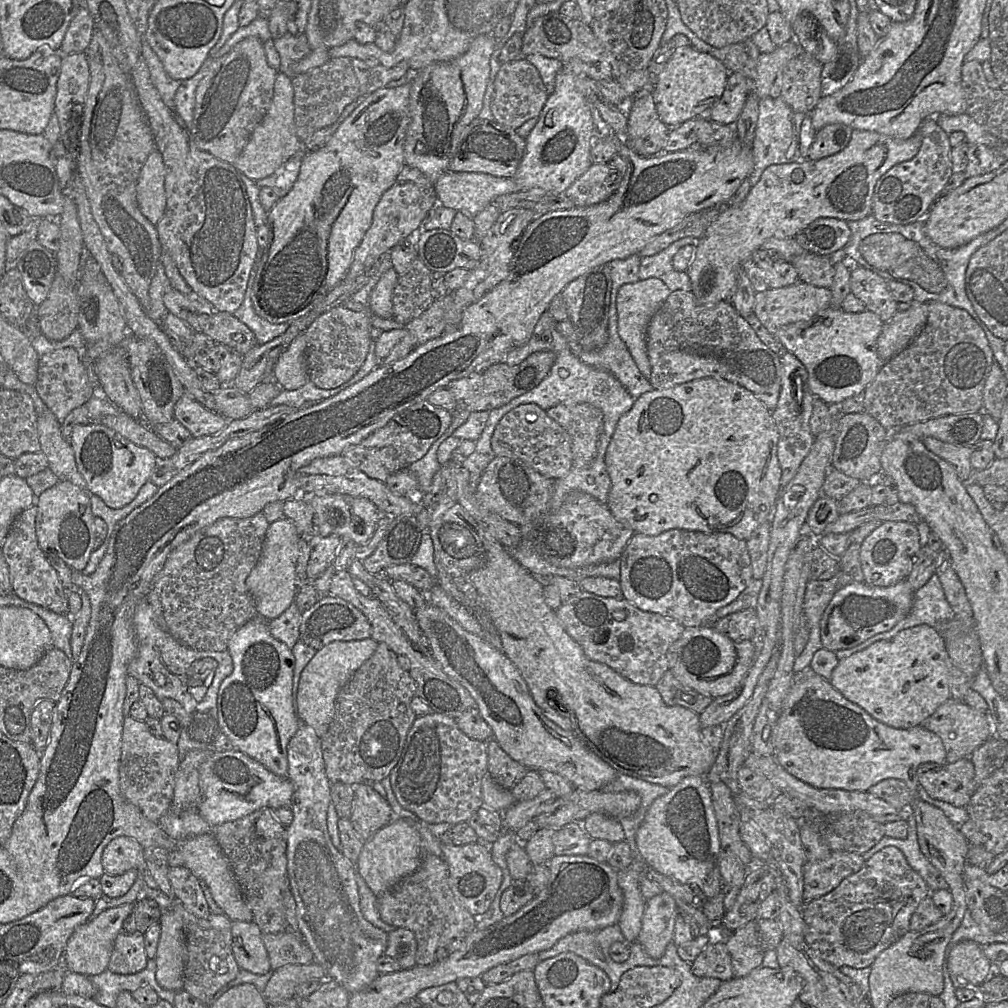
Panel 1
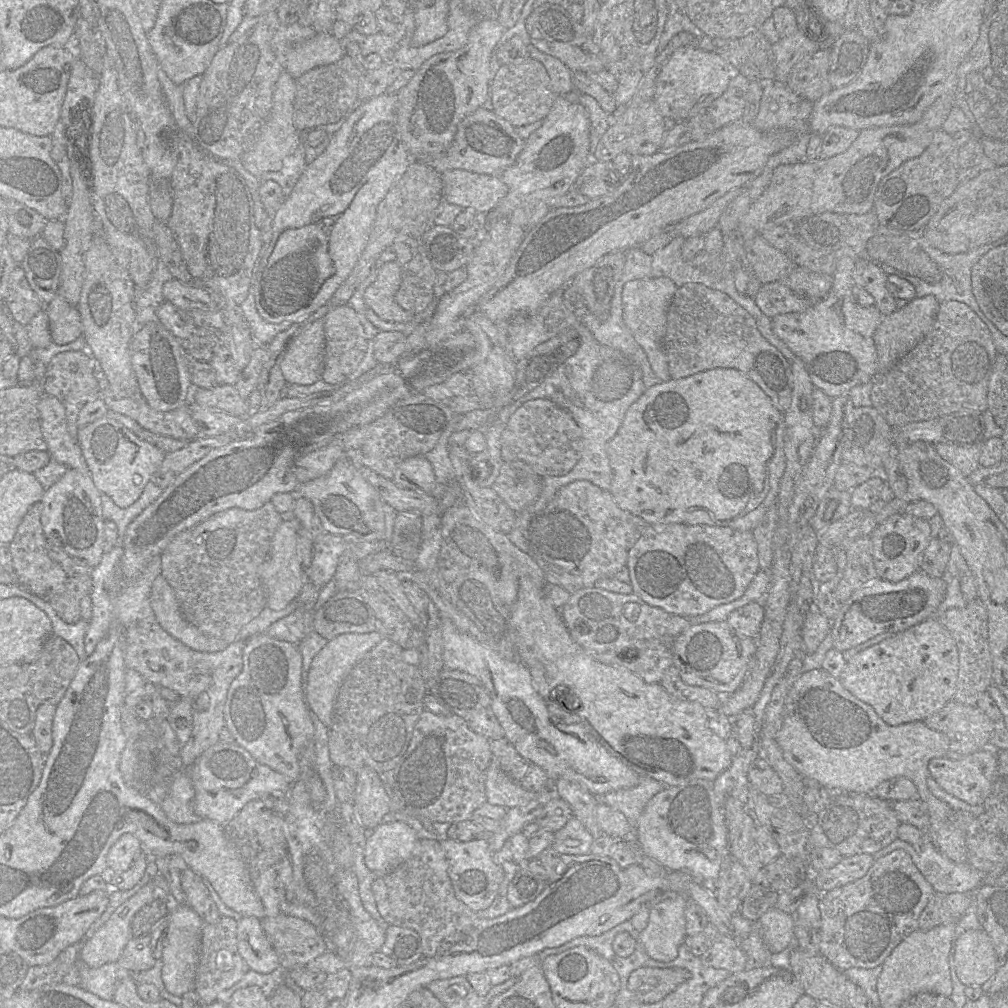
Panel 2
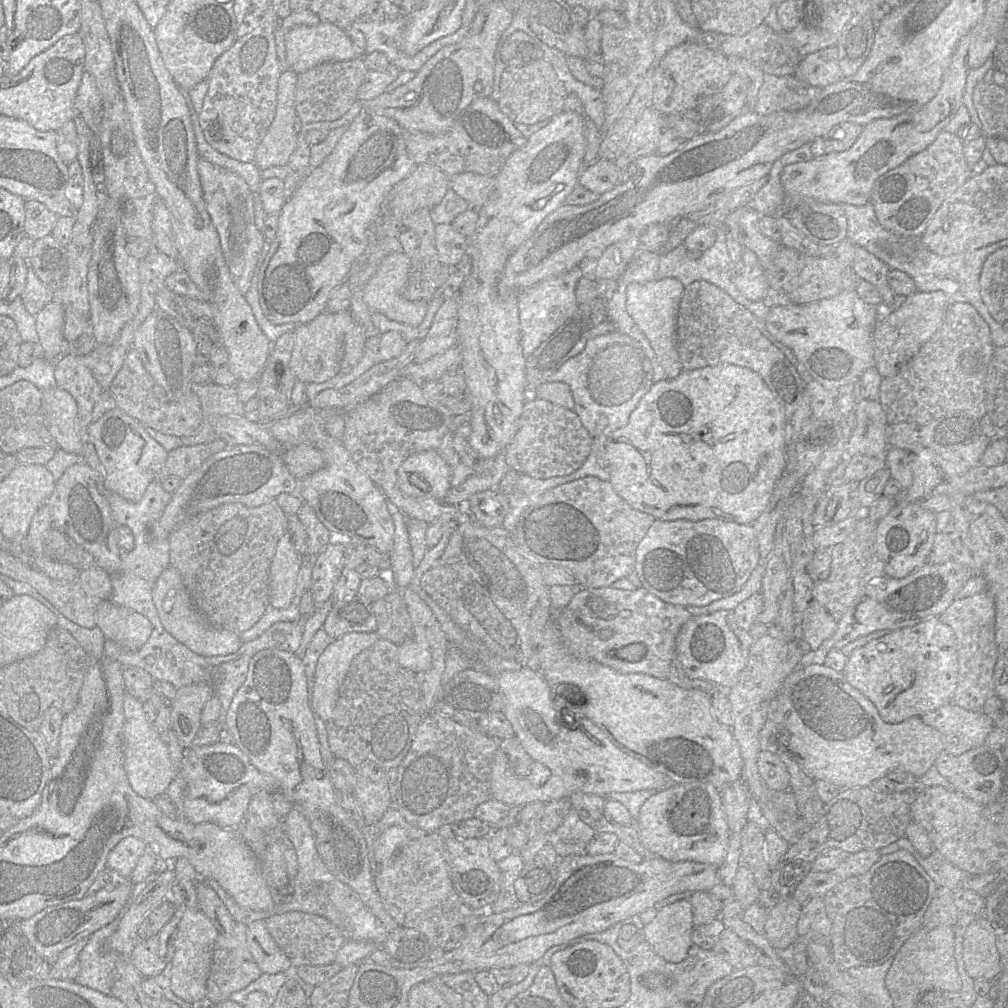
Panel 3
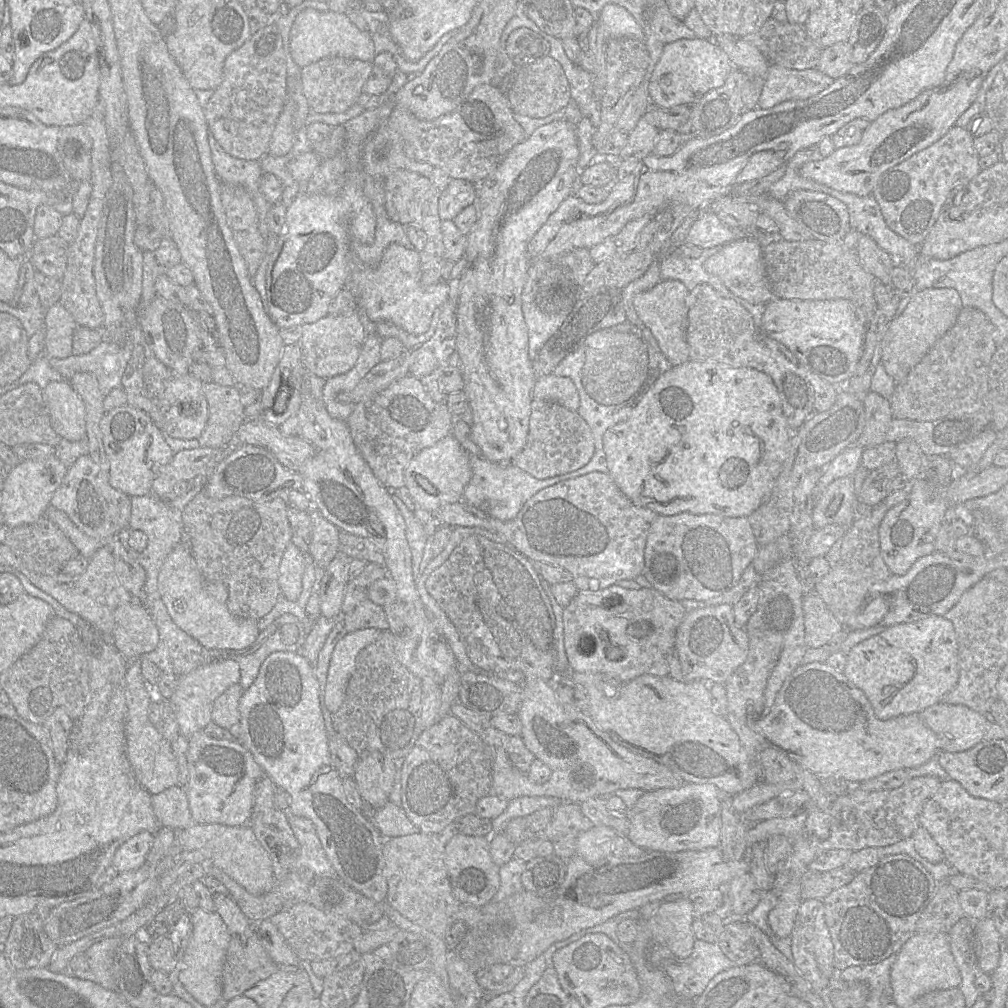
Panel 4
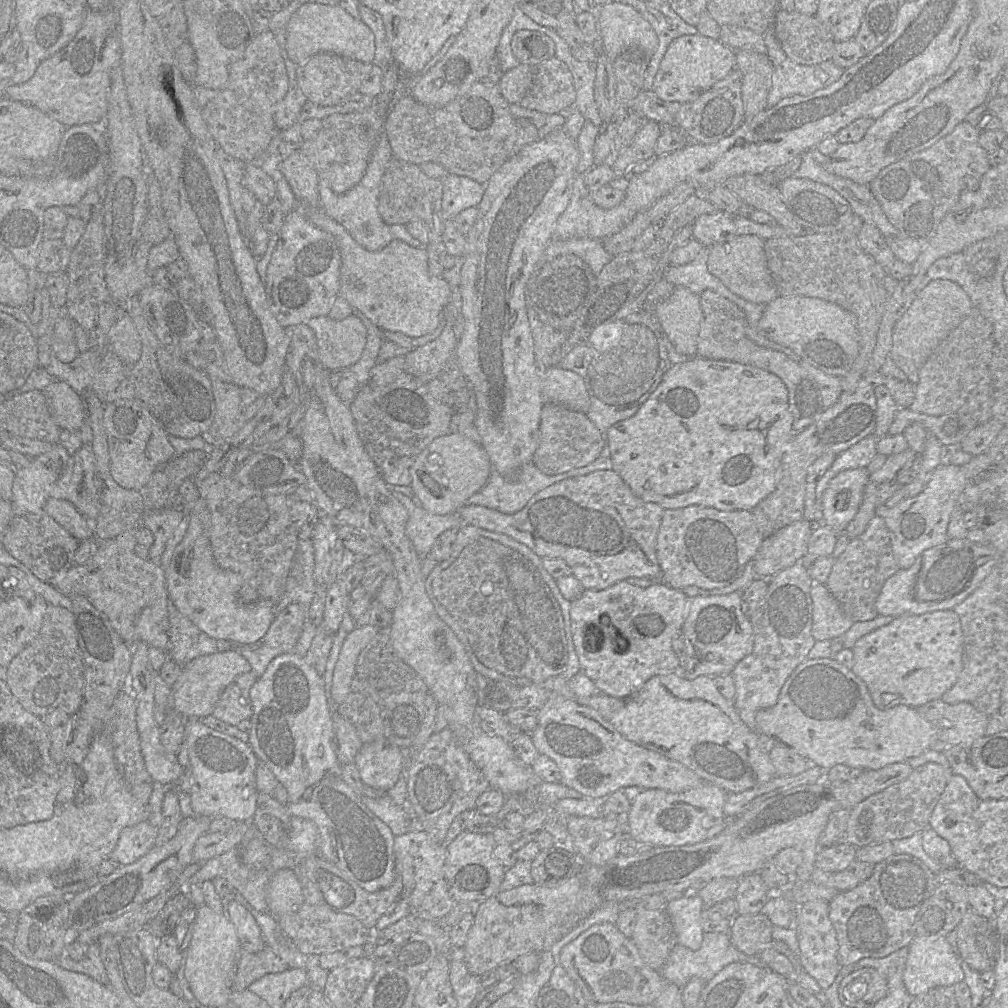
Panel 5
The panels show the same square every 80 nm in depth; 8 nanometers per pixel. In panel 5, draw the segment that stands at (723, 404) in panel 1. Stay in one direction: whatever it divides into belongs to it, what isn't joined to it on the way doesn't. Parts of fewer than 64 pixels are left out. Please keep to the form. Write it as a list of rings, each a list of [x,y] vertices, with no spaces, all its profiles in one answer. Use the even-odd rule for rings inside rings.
[[[691,357],[675,364],[668,370],[655,391],[632,417],[612,425],[608,429],[607,440],[614,472],[624,480],[637,497],[645,502],[657,504],[664,510],[704,506],[720,511],[752,511],[775,490],[783,454],[794,435],[793,416],[789,411],[788,404],[788,391],[778,376],[752,365]]]

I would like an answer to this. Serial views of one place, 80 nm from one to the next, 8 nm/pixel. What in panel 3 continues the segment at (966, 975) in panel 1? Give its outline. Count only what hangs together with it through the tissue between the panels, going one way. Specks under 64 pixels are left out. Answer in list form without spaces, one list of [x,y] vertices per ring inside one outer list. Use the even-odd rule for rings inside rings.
[[[983,916],[971,922],[964,933],[963,961],[973,980],[995,981],[1001,972],[995,933]]]

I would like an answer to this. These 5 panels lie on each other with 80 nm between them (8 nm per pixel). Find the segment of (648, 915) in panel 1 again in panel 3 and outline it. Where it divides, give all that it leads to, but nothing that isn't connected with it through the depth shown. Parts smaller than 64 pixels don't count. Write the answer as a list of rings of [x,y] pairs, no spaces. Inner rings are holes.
[[[681,899],[659,908],[655,917],[642,925],[642,938],[653,951],[670,963],[683,961],[691,946],[692,907]]]

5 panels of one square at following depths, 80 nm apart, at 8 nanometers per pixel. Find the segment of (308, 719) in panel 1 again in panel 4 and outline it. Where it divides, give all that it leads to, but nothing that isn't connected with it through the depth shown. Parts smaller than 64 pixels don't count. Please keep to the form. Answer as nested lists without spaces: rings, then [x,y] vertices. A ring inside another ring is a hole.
[[[367,628],[346,634],[336,644],[331,655],[322,703],[334,714],[342,705],[348,682],[355,668],[357,655],[375,642],[380,630]]]

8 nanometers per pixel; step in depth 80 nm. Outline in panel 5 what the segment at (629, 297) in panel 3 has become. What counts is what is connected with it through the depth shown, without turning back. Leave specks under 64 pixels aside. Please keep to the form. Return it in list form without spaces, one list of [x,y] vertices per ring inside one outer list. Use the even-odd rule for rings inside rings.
[[[676,286],[667,299],[652,307],[652,311],[677,353],[689,358],[697,356],[703,318],[699,296],[683,286]]]

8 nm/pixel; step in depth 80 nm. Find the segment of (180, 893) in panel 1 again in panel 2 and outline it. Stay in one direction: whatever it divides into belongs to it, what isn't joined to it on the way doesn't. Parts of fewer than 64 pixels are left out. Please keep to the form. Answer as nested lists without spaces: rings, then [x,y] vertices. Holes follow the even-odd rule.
[[[190,868],[185,869],[181,873],[181,886],[186,895],[186,904],[205,923],[215,924],[220,920],[222,915],[199,874]]]

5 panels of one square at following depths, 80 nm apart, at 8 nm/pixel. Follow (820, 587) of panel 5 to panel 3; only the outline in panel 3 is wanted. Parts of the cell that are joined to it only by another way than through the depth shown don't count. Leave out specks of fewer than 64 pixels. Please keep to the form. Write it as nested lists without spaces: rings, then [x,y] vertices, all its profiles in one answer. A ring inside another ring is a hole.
[[[812,600],[801,616],[801,632],[807,651],[816,651],[837,630],[836,620],[819,602]]]

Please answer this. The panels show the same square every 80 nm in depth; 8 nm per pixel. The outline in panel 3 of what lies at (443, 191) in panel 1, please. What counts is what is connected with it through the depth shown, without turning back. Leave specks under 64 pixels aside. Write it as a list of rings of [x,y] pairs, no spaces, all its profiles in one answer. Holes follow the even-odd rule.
[[[465,172],[451,176],[449,186],[465,199],[471,208],[478,209],[491,197],[495,188],[495,177]]]

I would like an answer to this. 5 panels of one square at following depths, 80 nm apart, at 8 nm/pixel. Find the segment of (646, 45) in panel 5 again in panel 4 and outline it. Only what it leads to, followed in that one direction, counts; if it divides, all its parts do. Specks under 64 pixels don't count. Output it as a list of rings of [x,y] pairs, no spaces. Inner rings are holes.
[[[606,4],[600,11],[597,20],[604,38],[604,53],[607,39],[619,37],[645,39],[643,28],[630,12],[617,4]]]

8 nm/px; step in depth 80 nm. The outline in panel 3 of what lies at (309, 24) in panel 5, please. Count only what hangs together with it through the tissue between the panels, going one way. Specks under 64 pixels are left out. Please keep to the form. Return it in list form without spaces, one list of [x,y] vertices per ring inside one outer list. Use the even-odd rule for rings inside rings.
[[[320,22],[316,26],[298,25],[285,35],[286,63],[297,75],[325,62],[352,60],[361,57],[347,32],[334,24]]]

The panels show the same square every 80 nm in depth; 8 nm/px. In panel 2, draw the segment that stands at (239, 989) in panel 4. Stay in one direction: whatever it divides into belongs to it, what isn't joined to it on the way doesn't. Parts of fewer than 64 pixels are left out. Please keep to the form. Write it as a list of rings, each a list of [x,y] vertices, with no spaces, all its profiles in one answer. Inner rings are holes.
[[[222,916],[215,924],[205,923],[193,990],[209,1005],[218,1000],[222,991],[240,981],[249,970],[238,950],[237,921]]]

